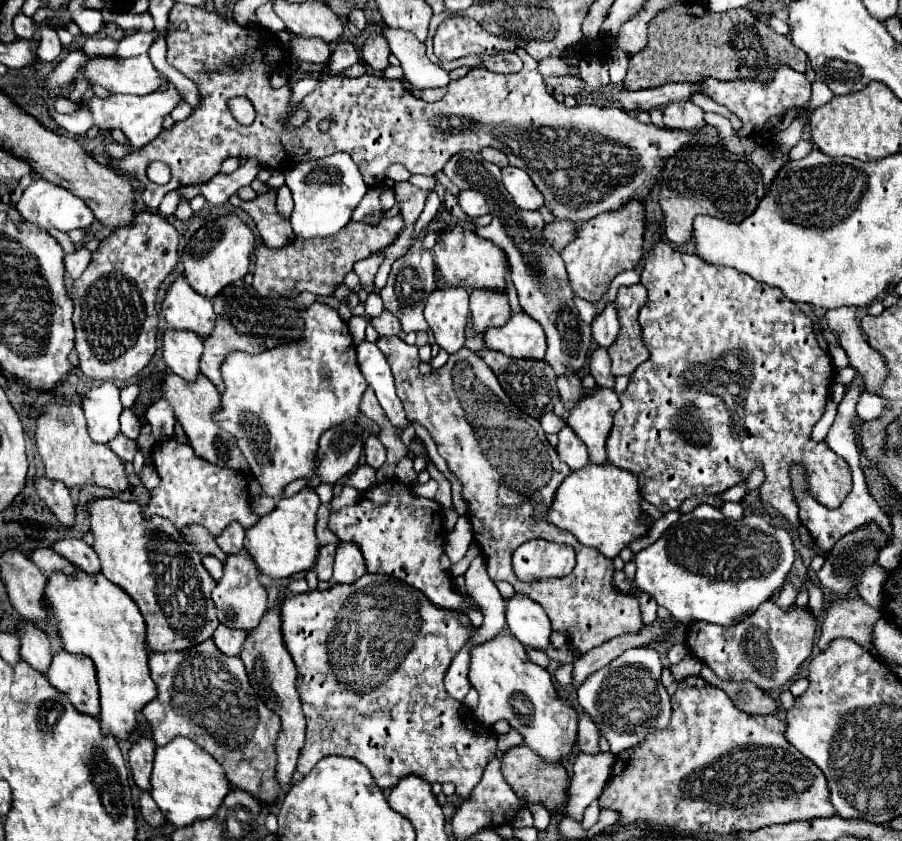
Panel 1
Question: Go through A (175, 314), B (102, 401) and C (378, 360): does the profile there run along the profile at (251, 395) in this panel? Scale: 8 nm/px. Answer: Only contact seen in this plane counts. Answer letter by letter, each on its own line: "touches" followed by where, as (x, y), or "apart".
A: apart
B: apart
C: touches (360, 370)

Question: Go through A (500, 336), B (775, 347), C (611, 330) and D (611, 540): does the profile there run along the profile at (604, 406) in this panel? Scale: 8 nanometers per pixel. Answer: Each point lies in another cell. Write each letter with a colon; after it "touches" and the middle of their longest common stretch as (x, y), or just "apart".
A: apart
B: touches (611, 428)
C: apart
D: touches (598, 464)

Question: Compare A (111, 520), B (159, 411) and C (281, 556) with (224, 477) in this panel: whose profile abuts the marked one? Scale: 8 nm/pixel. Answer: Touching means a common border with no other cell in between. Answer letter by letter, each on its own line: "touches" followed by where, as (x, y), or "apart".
A: touches (164, 519)
B: touches (165, 439)
C: touches (254, 524)

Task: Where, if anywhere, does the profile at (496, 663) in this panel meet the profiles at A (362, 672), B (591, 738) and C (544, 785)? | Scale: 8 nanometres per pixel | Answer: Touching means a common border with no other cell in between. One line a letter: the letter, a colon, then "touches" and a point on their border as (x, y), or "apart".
A: touches (478, 722)
B: touches (577, 732)
C: touches (539, 756)

